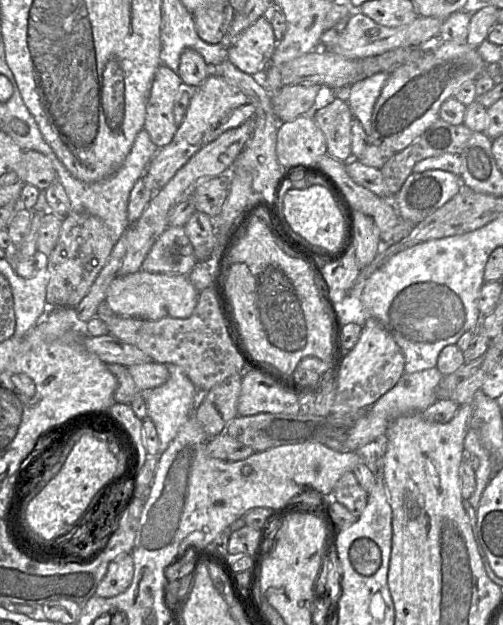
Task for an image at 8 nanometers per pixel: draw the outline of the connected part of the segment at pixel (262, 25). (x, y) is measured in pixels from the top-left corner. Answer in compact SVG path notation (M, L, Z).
M261 16L227 47L227 60L248 75L261 76L270 64L276 44L271 22Z

